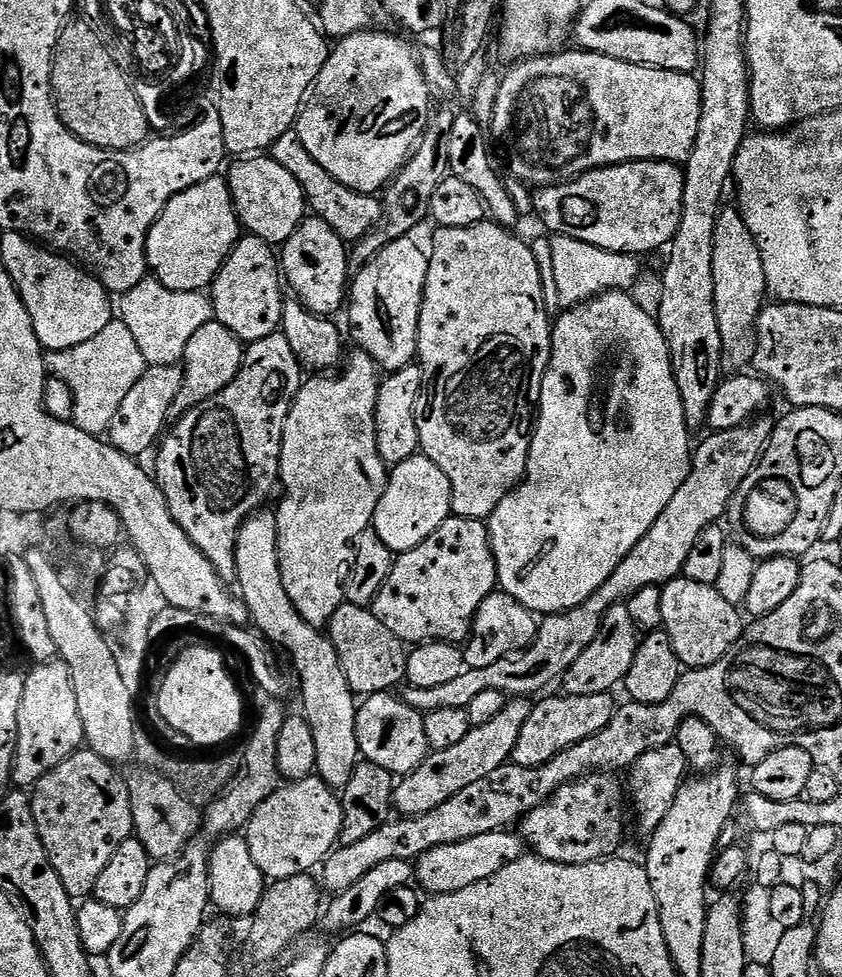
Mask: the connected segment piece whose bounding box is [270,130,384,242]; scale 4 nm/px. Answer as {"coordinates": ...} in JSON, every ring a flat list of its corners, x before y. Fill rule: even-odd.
{"coordinates":[[295,130,282,134,278,142,274,142,270,155,278,166,286,166,294,178,298,178,298,186,302,186,307,207,319,220,324,220,342,237,345,242,360,240,368,232,372,232,384,219,384,205,375,195,350,190,338,178,330,175,318,162,314,162,314,154,302,146,302,138,298,138]]}

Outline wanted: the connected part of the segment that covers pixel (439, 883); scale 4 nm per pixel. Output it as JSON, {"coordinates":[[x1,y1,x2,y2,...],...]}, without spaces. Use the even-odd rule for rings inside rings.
{"coordinates":[[501,830,490,834,478,834,478,838,466,838,466,842,434,846,434,850,423,852,414,861,414,880,425,893,428,891,429,897,454,894,458,890,466,890,466,886,474,886,474,882,482,882,482,878,490,878,490,874,498,874,502,866,518,862,518,858,525,855,525,852,526,845,515,831]]}

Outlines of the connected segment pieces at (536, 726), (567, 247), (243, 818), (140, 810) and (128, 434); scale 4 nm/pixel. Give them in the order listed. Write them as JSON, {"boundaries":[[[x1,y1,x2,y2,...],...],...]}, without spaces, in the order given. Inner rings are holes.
{"boundaries":[[[609,693,587,694,581,697,559,694,545,695,545,700,537,699,530,710,530,718,526,718,526,726,522,726,522,734,518,734,518,742,512,751,511,763,518,766,542,766,550,762,562,750,570,750,582,738,590,738,590,734,598,734,610,722,616,712,617,701,612,701]],[[553,235,550,239,551,261,554,262,554,287,558,290,558,302,561,309,567,310,584,304,601,296,603,292,631,289,632,279,640,272,641,261,635,256,627,256,624,252,602,250,598,246,590,246,590,242,578,242,578,238]],[[268,702,268,705,260,712,260,717,256,720,256,729,252,732,252,737,248,740,248,745,242,748,242,759,238,774,228,788,214,803,209,804,202,816,202,828,208,836,223,838,239,833,247,829,250,818,270,794,274,794,276,789,281,787,282,777,278,770,278,740,282,733,286,709,280,702]],[[151,767,127,777,128,792,132,796,132,826,135,839,146,846,153,861,171,860,180,855,193,839,192,827,197,827,198,812,184,799,179,788]],[[175,364,157,368,145,367,142,378,138,378,130,394,122,398,122,406,118,406,118,414,114,414,114,422,110,422,108,427,107,443,113,444,115,448,122,450,122,454,133,458,140,458,143,452,151,453,165,435,166,425,170,420,171,403,174,402,178,390,182,388,183,372,183,367]]]}

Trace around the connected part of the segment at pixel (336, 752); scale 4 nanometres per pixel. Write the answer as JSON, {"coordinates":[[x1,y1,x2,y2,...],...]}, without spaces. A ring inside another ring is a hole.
{"coordinates":[[257,510,244,519,244,525,236,535,236,579,239,595,248,608,251,623,258,629,261,636,277,649,285,648,292,664,296,667,296,676,300,679,300,700,304,703,302,715,304,721,310,726,314,736,314,754,316,755,315,775,319,776,326,786,334,790,343,790,351,780,356,767,361,763,362,757,358,746,358,730,356,729,356,710,358,697,350,690,346,682,346,674,338,662,338,654,334,650,331,640,321,629,310,626,302,614,294,606,290,594,286,594,286,586,282,582,280,569,280,555,278,554,278,530,276,529,275,511]]}

